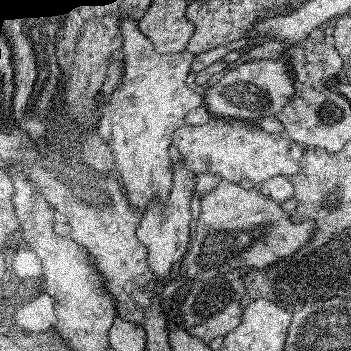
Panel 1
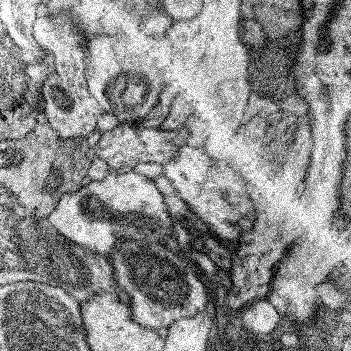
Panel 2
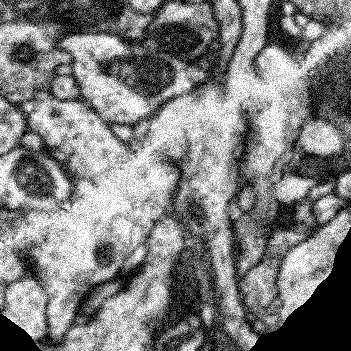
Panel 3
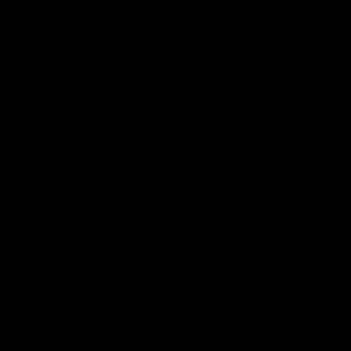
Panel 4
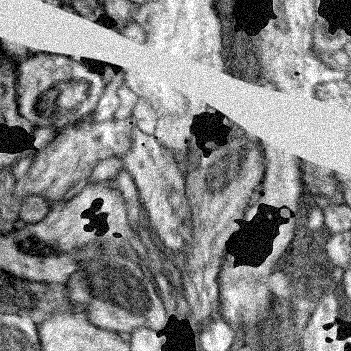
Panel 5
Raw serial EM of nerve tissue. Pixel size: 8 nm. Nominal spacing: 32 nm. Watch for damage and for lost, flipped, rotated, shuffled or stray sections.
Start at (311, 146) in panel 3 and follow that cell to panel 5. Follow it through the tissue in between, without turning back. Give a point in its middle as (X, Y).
(276, 282)

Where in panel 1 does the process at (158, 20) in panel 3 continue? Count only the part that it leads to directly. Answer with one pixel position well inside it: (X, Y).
(212, 309)

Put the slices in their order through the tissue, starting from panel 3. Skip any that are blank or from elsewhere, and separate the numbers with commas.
3, 1, 2, 5

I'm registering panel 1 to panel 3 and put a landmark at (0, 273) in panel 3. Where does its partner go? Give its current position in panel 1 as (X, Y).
(204, 32)

